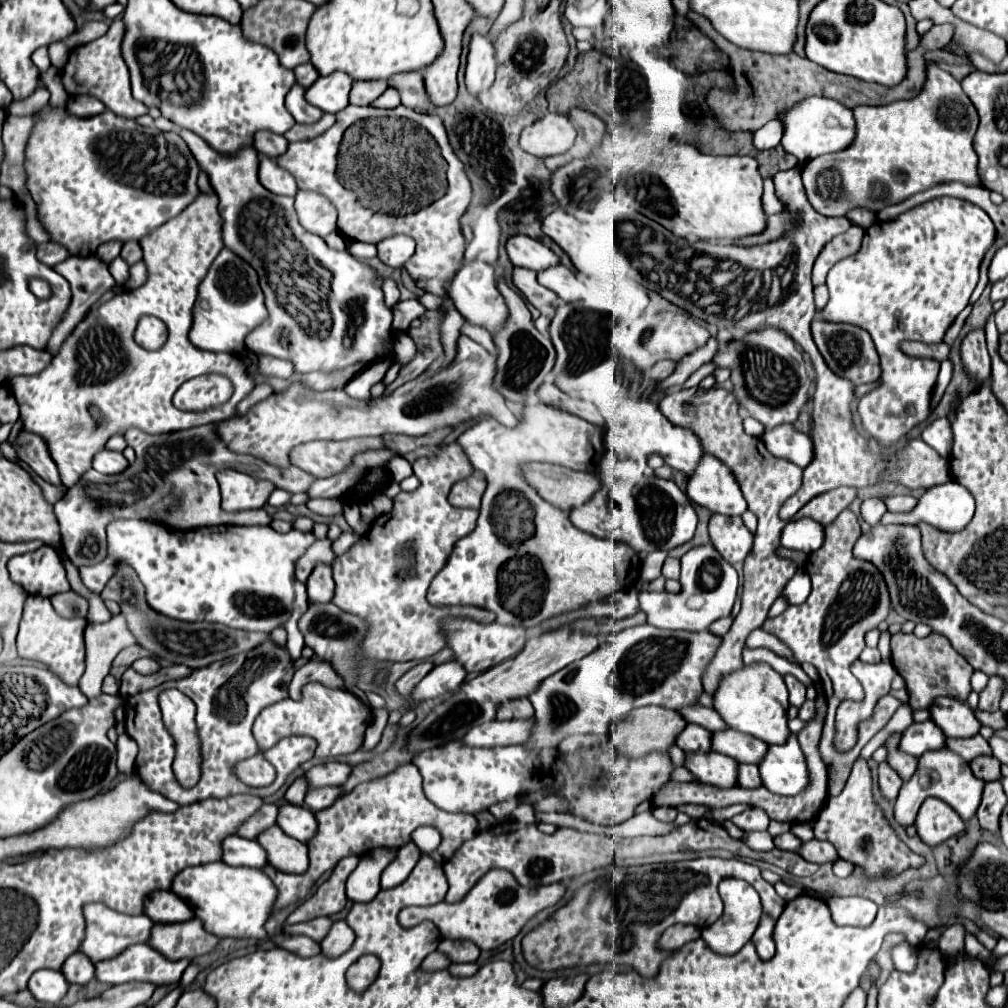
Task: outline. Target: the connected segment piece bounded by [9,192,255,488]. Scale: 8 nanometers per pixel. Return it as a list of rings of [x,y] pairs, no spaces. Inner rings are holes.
[[[201,192],[201,196],[195,198],[195,204],[189,204],[179,216],[175,216],[175,220],[169,220],[163,226],[149,232],[140,241],[143,261],[145,261],[147,274],[149,274],[147,282],[143,286],[139,286],[137,290],[123,292],[123,294],[111,298],[109,302],[99,306],[99,310],[89,312],[89,316],[85,316],[83,322],[79,326],[75,326],[75,330],[63,342],[59,354],[53,358],[53,362],[43,372],[35,374],[35,376],[17,376],[9,382],[9,388],[21,408],[23,428],[29,432],[35,432],[35,434],[43,436],[43,440],[47,440],[47,446],[51,448],[51,458],[55,460],[55,464],[61,472],[63,486],[69,488],[71,484],[77,484],[79,478],[87,470],[91,470],[91,460],[93,460],[95,452],[99,452],[105,446],[105,440],[109,440],[111,434],[123,434],[125,428],[129,428],[129,426],[137,426],[147,434],[165,434],[165,432],[175,432],[175,430],[187,430],[191,426],[209,424],[215,420],[227,420],[227,418],[237,416],[237,404],[255,386],[255,382],[247,376],[243,362],[235,354],[227,354],[227,352],[215,354],[215,352],[199,350],[187,340],[187,332],[191,328],[191,318],[193,318],[191,308],[197,298],[197,288],[199,288],[201,280],[205,278],[209,266],[213,264],[215,256],[223,250],[221,216],[217,214],[217,204],[219,204],[219,198],[215,192],[209,192],[209,194]],[[139,316],[157,316],[159,320],[165,322],[165,326],[169,326],[169,338],[163,344],[163,348],[149,352],[135,344],[133,332],[137,328]],[[211,372],[223,374],[233,382],[233,388],[235,388],[233,398],[229,402],[225,402],[223,406],[213,408],[213,414],[177,410],[171,402],[175,390],[183,382],[191,380],[193,376],[211,374]],[[91,404],[95,404],[103,412],[103,416],[109,422],[107,426],[99,428],[95,424],[95,420],[91,418],[91,414],[87,410]]]

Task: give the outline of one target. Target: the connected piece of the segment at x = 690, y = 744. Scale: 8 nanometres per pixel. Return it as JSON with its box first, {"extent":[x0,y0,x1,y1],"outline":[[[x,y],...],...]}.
{"extent":[675,724,711,752],"outline":[[[687,724],[683,732],[677,736],[675,744],[683,752],[697,752],[697,750],[711,750],[711,732],[705,728],[699,728],[699,724]]]}

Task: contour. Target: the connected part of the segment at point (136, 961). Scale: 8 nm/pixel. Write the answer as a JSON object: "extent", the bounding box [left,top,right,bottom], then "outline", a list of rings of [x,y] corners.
{"extent":[95,944,190,986],"outline":[[[135,944],[135,948],[127,948],[127,952],[121,952],[115,960],[101,960],[95,964],[95,980],[113,986],[123,982],[151,982],[155,986],[173,984],[179,982],[190,962],[171,962],[149,944]]]}

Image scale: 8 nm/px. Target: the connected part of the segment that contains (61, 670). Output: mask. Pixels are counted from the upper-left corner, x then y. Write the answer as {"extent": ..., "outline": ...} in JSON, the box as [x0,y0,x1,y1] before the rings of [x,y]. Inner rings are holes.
{"extent":[17,596,87,686],"outline":[[[29,596],[25,600],[23,622],[19,624],[17,652],[21,658],[43,662],[65,684],[77,686],[79,678],[85,672],[85,648],[83,648],[83,626],[85,624],[87,624],[85,618],[61,618],[53,610],[49,598]]]}

